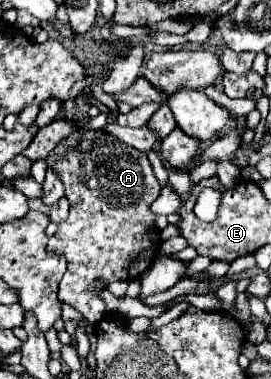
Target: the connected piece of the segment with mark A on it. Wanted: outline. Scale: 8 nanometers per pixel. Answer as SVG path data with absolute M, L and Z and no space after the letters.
M81 128L83 142L69 150L61 160L53 164L55 174L61 178L65 196L71 202L71 210L65 222L59 224L59 230L49 240L49 250L63 254L67 258L67 272L59 284L59 300L77 308L89 324L97 324L105 316L105 304L97 296L97 288L93 286L95 280L115 282L115 280L133 280L141 276L153 262L157 248L161 244L159 232L155 230L155 216L151 214L149 206L159 196L161 186L155 180L155 174L149 166L147 154L119 142L119 138L111 138L105 130L89 130Z

